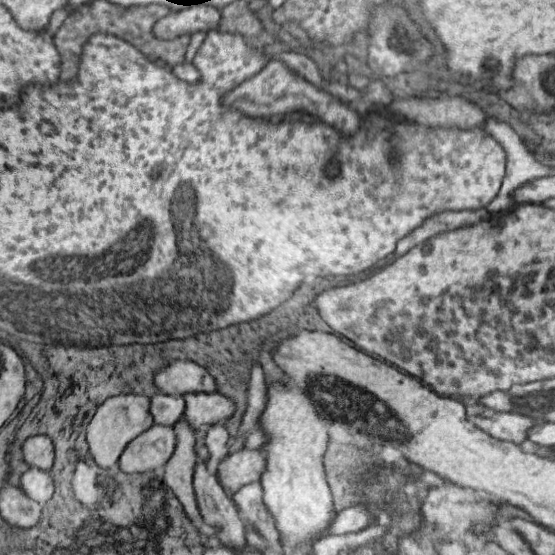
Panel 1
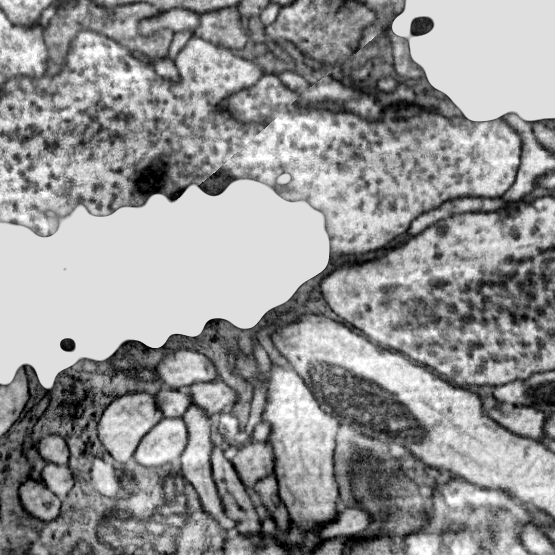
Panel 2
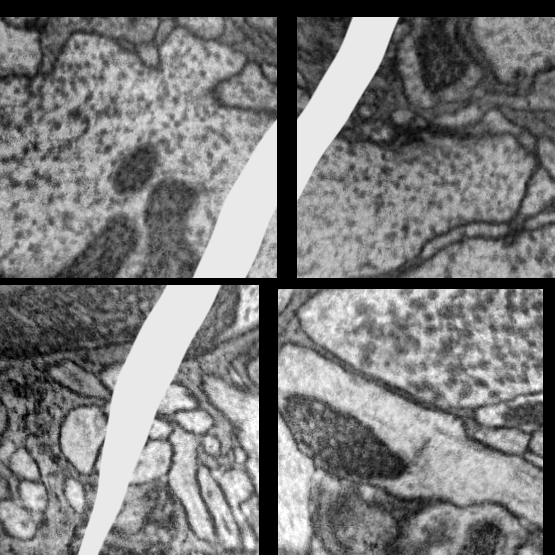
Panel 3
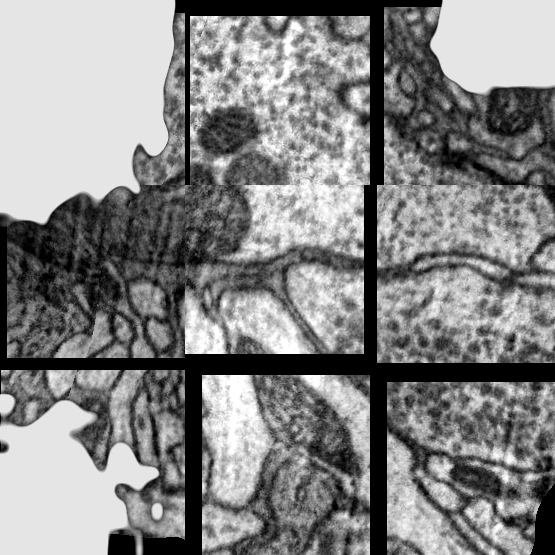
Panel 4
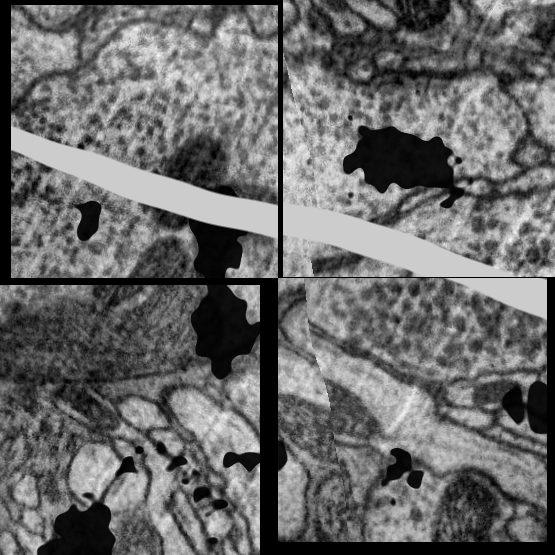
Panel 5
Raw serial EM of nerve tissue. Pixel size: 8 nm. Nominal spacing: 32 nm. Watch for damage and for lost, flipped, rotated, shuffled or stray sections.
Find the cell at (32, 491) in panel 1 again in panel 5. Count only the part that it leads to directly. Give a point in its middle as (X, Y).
(31, 518)

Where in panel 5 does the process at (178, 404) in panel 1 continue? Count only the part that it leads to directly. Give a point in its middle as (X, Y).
(124, 448)

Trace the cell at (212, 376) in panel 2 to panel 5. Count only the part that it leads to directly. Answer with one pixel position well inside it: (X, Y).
(143, 414)

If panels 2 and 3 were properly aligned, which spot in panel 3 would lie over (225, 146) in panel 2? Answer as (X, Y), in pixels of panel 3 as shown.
(207, 134)

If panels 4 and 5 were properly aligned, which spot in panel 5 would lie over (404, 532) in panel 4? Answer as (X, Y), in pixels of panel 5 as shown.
(458, 465)

